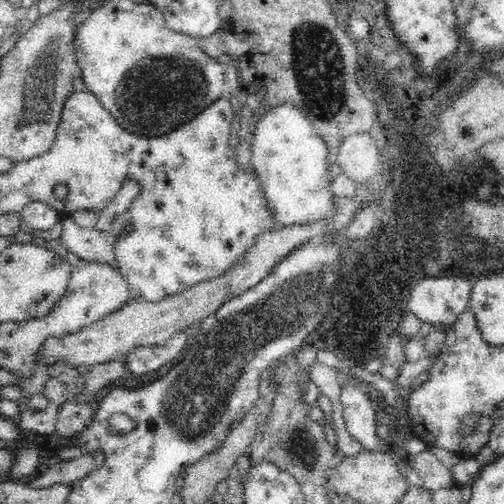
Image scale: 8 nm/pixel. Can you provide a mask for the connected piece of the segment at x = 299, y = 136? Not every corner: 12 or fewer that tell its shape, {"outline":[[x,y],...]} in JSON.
{"outline":[[292,103],[267,107],[251,166],[278,227],[327,219],[328,147]]}

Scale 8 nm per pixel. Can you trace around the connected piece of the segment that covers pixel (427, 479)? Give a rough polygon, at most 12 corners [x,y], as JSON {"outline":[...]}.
{"outline":[[428,450],[412,457],[426,488],[456,485],[451,471]]}

